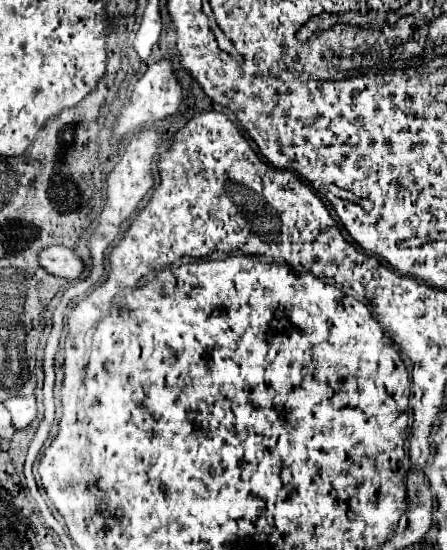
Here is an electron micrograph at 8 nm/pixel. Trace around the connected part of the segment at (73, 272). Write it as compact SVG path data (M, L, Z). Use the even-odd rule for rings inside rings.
M49 246L49 248L41 250L37 258L39 258L39 266L51 276L75 280L83 272L83 262L71 248Z

